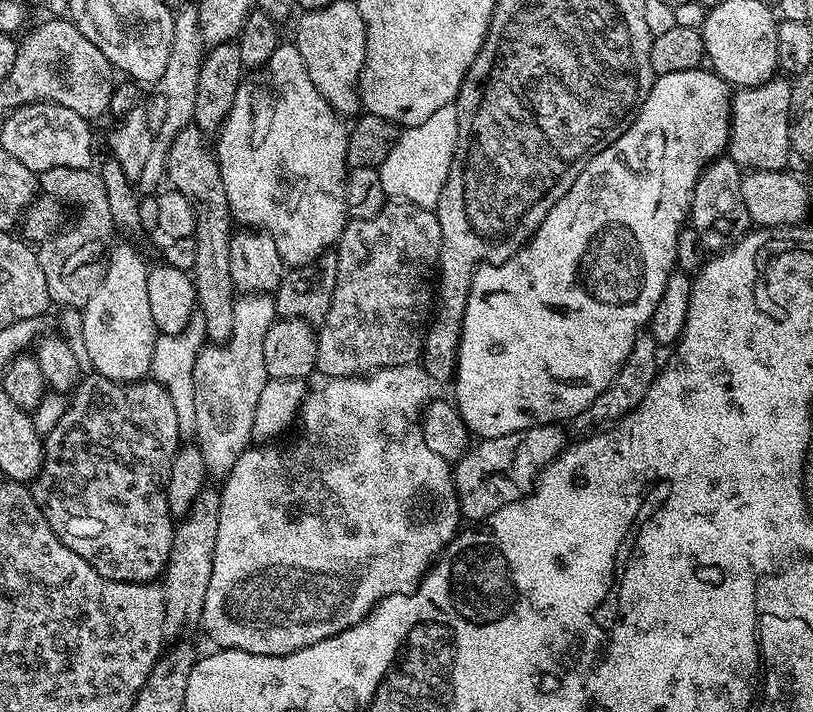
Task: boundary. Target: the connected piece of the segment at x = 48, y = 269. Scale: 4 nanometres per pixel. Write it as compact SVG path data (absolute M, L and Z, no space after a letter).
M54 166L54 170L39 173L38 188L41 193L56 197L65 206L77 204L80 207L76 212L76 221L73 224L71 221L55 236L43 241L36 257L42 266L42 274L46 274L49 301L53 305L65 304L68 310L83 309L102 282L106 257L114 240L108 191L99 171L70 166Z

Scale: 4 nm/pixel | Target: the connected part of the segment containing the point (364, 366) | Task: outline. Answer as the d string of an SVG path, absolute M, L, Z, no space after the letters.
M389 199L382 206L374 218L365 220L349 219L344 226L344 233L340 235L334 251L338 258L338 278L334 286L334 298L330 298L330 310L326 318L318 325L316 333L316 372L324 378L339 378L341 376L362 376L389 368L390 366L406 366L417 363L424 351L424 334L428 331L430 317L434 311L434 281L438 276L440 263L440 247L442 246L442 226L438 226L438 218L435 211L423 208L417 204L411 204L408 200Z

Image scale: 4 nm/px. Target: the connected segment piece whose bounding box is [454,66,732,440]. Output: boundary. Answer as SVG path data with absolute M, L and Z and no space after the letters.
M701 66L691 68L690 70L678 70L678 74L666 74L665 76L656 76L652 81L652 89L646 99L640 103L640 111L637 112L634 122L626 130L626 134L622 134L622 138L618 138L612 144L607 144L597 156L591 156L588 164L582 170L582 174L578 174L578 178L574 182L574 186L570 186L570 190L566 190L566 194L562 194L562 198L558 198L558 202L554 206L554 210L550 210L546 214L546 218L542 222L542 226L538 226L538 230L527 240L527 242L517 250L516 253L508 260L504 260L501 264L481 264L476 269L476 273L472 276L472 285L470 286L470 294L466 302L466 314L462 322L462 334L460 335L460 349L458 350L458 358L456 359L456 375L454 377L454 385L456 384L456 396L454 395L454 403L456 409L460 412L460 417L464 419L464 424L468 427L469 433L473 437L480 440L493 440L494 438L502 438L502 434L514 434L521 432L527 428L533 428L539 424L560 424L564 420L572 420L575 416L580 416L589 411L594 402L594 398L598 398L598 394L602 394L602 390L606 390L606 386L610 386L610 382L614 378L614 374L618 374L618 370L622 366L622 362L626 362L626 354L630 354L630 350L634 346L634 342L640 336L640 333L647 329L650 318L654 314L654 306L658 306L658 298L662 298L662 290L666 290L666 282L672 277L672 273L676 268L675 248L678 246L679 232L685 227L686 221L689 219L692 210L692 195L694 194L694 186L698 182L701 170L705 164L712 163L717 156L721 155L728 147L728 131L732 125L732 92L727 80L723 80L721 76L709 70L707 67Z

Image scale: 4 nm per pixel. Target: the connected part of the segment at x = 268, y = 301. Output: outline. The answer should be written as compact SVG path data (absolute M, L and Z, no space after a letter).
M244 294L234 303L234 330L224 344L209 343L201 348L194 362L194 443L202 450L202 459L206 464L209 477L223 478L234 470L234 462L253 443L254 410L258 410L258 398L262 395L262 386L270 379L266 370L266 358L262 355L262 342L266 330L277 319L276 301L268 294Z

